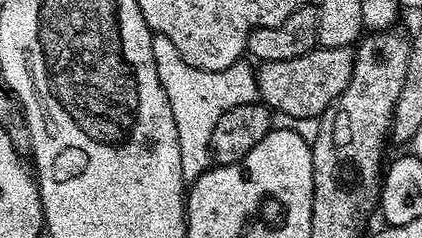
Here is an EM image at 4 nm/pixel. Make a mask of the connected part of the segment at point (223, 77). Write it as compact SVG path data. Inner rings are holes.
M162 35L153 36L153 52L155 53L155 69L159 69L159 81L163 81L167 101L171 101L171 113L175 113L175 129L179 129L179 157L183 161L183 177L186 184L191 185L211 166L209 142L219 117L223 117L223 113L239 105L258 102L257 72L252 66L249 68L245 61L232 63L226 71L195 69L187 65L187 61L183 61L179 49L175 49L175 45L171 45L171 41L167 41L167 37Z

